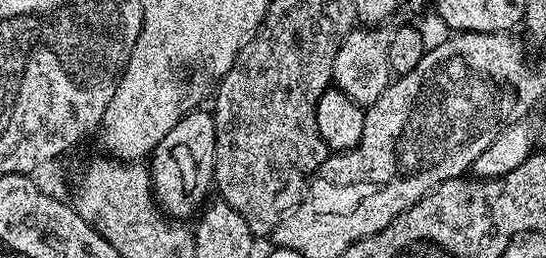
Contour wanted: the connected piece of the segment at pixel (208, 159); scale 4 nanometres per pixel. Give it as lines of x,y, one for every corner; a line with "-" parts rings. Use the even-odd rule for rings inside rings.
197,107
188,113
173,129
166,139
150,154
152,192
161,209
173,219
195,218
201,212
208,188
213,188
215,175
215,119
211,112

